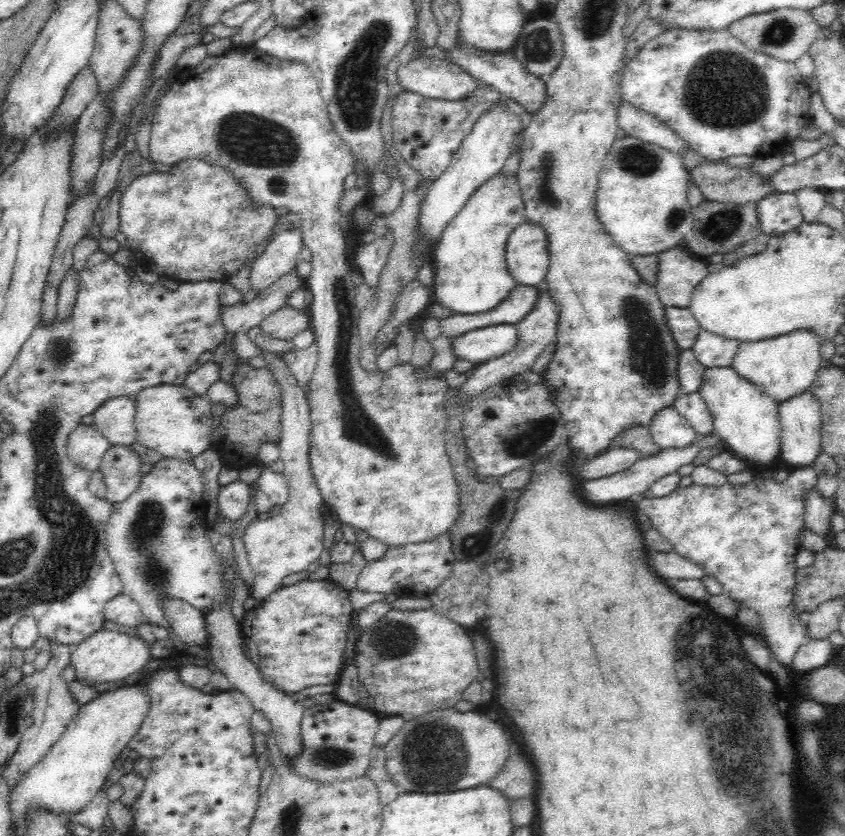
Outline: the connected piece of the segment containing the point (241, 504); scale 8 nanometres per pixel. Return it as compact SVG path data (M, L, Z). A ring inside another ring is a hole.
M237 480L222 486L217 498L219 513L230 522L240 522L246 516L250 506L250 490L250 485Z

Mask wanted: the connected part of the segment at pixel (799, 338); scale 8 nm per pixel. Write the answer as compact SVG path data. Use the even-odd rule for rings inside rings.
M799 328L768 340L741 342L731 365L740 376L754 383L774 400L782 402L808 391L812 386L821 369L820 347L821 340L816 332Z

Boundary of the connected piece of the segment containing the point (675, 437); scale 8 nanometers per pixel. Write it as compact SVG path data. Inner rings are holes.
M673 405L665 406L656 412L649 424L649 431L653 441L661 449L684 448L698 436Z

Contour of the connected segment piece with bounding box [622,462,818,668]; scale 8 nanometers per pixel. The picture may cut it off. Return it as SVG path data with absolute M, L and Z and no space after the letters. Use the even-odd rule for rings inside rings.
M812 462L804 466L793 468L784 482L776 482L773 478L763 480L754 477L751 482L743 486L734 486L728 482L726 484L722 484L722 486L720 486L721 488L710 488L709 486L693 484L685 488L678 487L677 490L672 492L669 496L654 499L636 498L636 500L622 503L632 503L632 508L636 511L639 508L642 509L643 512L648 514L649 520L653 522L653 528L660 532L660 534L668 540L670 544L672 544L674 551L676 551L680 556L702 565L702 567L708 571L710 576L720 581L723 592L732 596L736 602L750 605L750 607L756 611L756 614L758 614L759 624L762 626L763 634L766 638L765 642L772 652L771 655L777 662L782 664L784 668L790 668L792 667L792 664L794 664L794 656L796 656L798 648L800 648L802 644L806 644L809 640L806 636L804 623L805 617L800 616L797 612L793 612L793 586L795 583L795 570L797 569L797 566L793 563L793 556L800 548L798 540L799 530L804 527L805 524L803 517L805 511L803 499L804 496L808 496L808 490L810 490L810 488L814 488L817 478L818 469L816 469L816 465Z

